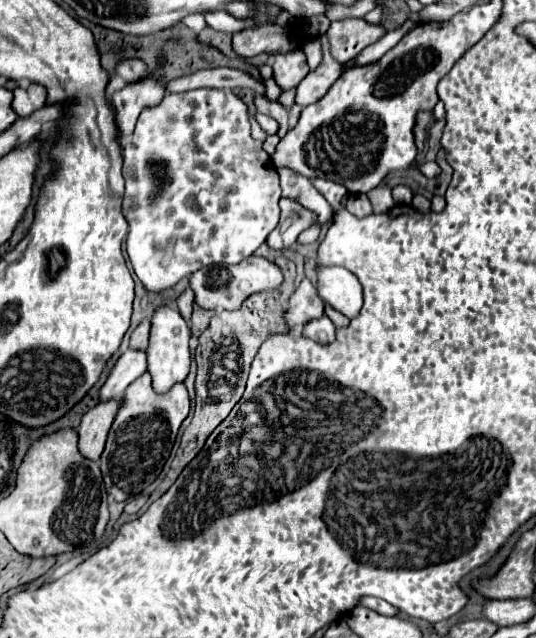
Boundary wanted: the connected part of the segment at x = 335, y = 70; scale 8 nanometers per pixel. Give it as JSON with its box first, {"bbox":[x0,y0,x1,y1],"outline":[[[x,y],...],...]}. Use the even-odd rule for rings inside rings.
{"bbox":[295,35,345,107],"outline":[[[325,35],[321,37],[321,43],[323,43],[323,61],[321,61],[321,65],[307,75],[303,85],[297,87],[295,101],[301,107],[307,107],[307,105],[319,101],[329,91],[329,87],[341,77],[341,73],[345,71],[345,67],[331,57],[329,41],[327,41]]]}

